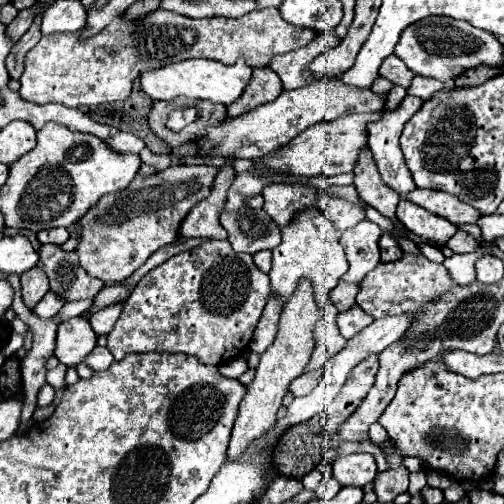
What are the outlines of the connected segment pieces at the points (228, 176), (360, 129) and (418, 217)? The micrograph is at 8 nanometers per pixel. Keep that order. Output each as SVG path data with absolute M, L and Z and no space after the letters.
M222 166L222 170L216 176L216 182L212 186L212 192L206 200L198 202L192 212L186 216L184 224L180 226L180 238L190 238L190 236L206 236L206 238L216 238L216 240L228 240L224 228L218 222L218 212L226 200L226 192L232 184L234 178L234 168L232 166Z
M374 112L374 114L350 114L342 116L336 120L330 120L328 124L314 124L312 128L306 128L288 144L288 148L282 150L280 156L272 158L268 164L272 168L286 170L294 176L334 176L334 174L344 174L352 172L354 164L364 148L368 148L368 122L380 120L384 112Z
M400 200L396 216L410 232L414 232L426 242L434 242L436 246L444 246L458 230L452 222L430 214L408 200Z

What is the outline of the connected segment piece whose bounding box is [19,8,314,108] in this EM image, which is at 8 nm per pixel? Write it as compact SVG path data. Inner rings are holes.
M158 8L152 12L152 16L144 16L140 20L138 28L136 24L124 24L124 12L104 28L104 32L98 32L92 36L92 40L80 40L80 32L64 32L64 34L52 34L52 36L42 36L42 40L26 54L25 68L20 76L20 96L29 102L44 105L50 102L60 102L72 108L78 106L96 106L104 102L116 102L116 100L126 100L132 92L132 82L142 76L142 72L156 70L168 64L176 64L180 60L188 58L210 58L218 60L222 64L234 64L238 58L244 58L244 62L252 68L256 66L266 66L270 64L272 56L298 50L306 46L314 38L314 32L308 28L292 28L288 24L278 8L268 8L268 10L254 10L250 14L244 14L240 18L186 18L174 12L164 12Z

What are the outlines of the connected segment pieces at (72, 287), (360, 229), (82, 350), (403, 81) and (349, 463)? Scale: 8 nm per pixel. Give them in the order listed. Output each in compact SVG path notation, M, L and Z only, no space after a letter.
M56 244L40 246L40 262L38 268L48 276L50 290L58 292L66 300L82 300L94 298L104 286L102 280L96 280L80 268L76 250L62 250Z
M362 220L360 224L348 228L340 236L340 244L350 264L342 280L358 284L372 268L376 268L376 264L380 264L380 248L378 248L380 236L382 236L380 226L370 220Z
M78 316L78 318L64 320L58 326L54 356L66 366L76 366L84 360L84 356L94 346L96 346L96 334L90 322Z
M388 56L388 60L384 60L384 64L380 66L380 76L388 78L392 84L396 86L402 86L402 88L410 88L412 84L412 78L414 78L414 72L396 56Z
M350 454L344 458L336 458L332 470L334 470L334 478L342 486L364 488L376 476L376 462L372 454Z

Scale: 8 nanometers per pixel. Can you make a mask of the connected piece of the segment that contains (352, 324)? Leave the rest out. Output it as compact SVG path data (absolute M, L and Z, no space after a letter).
M352 306L348 308L348 312L338 312L338 328L340 328L340 334L344 338L352 338L356 336L360 330L364 330L374 318L368 316L366 312L362 312L360 306Z

